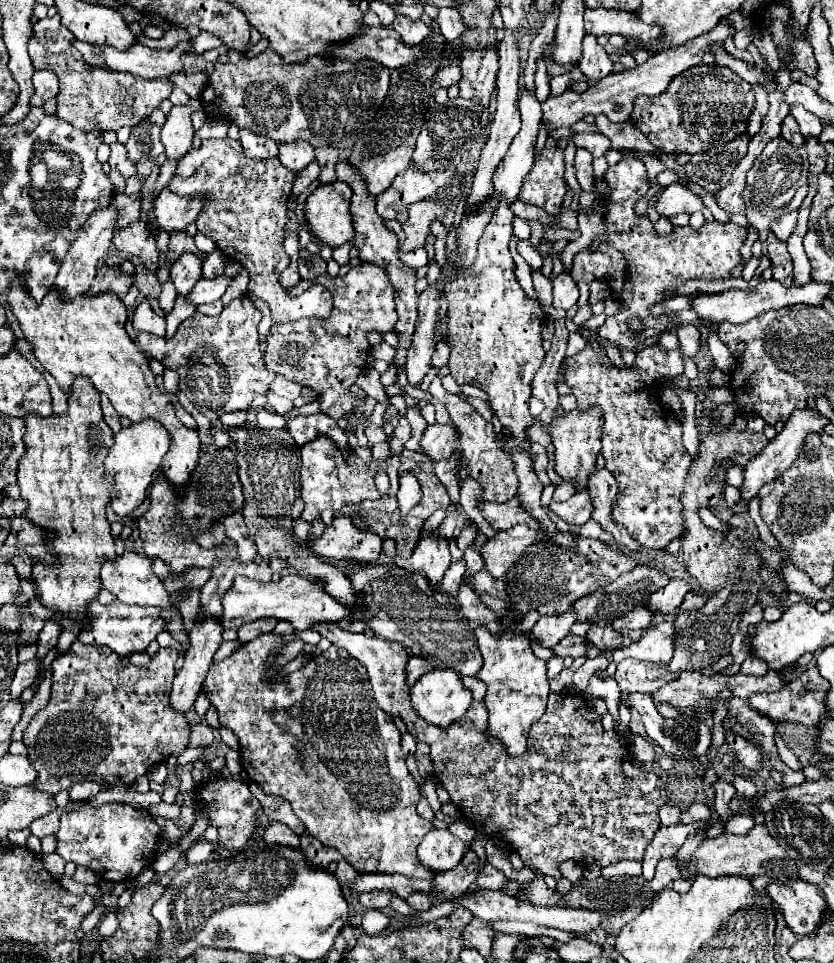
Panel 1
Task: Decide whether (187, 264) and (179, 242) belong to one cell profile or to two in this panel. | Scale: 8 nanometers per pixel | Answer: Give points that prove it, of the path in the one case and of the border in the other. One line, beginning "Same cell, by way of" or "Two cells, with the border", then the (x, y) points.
Two cells, with the border (171, 266), (180, 257), (182, 257), (182, 255), (185, 255), (186, 253), (193, 253), (194, 255), (198, 256), (198, 259), (203, 260)

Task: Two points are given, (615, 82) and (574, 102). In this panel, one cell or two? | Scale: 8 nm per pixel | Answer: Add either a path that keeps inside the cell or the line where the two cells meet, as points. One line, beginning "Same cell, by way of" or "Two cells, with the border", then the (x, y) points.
Same cell, by way of (581, 105)

